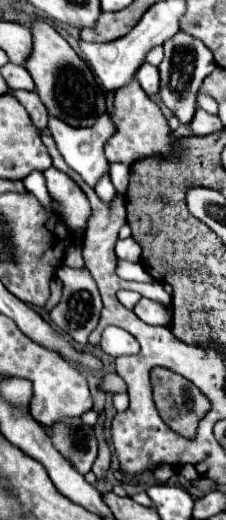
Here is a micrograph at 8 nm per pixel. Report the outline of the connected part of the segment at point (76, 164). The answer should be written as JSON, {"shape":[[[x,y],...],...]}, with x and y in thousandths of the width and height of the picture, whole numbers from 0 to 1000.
{"shape":[[[212,219],[212,250],[221,250],[230,265],[248,269],[248,281],[257,281],[265,296],[283,300],[292,315],[319,327],[336,327],[398,358],[416,358],[425,346],[460,331],[478,331],[478,312],[469,312],[469,300],[460,300],[460,277],[513,254],[513,242],[478,227],[478,219],[442,223],[442,231],[416,242],[398,242],[398,246],[327,246],[327,242],[310,242],[310,238],[239,227],[230,219]]]}

